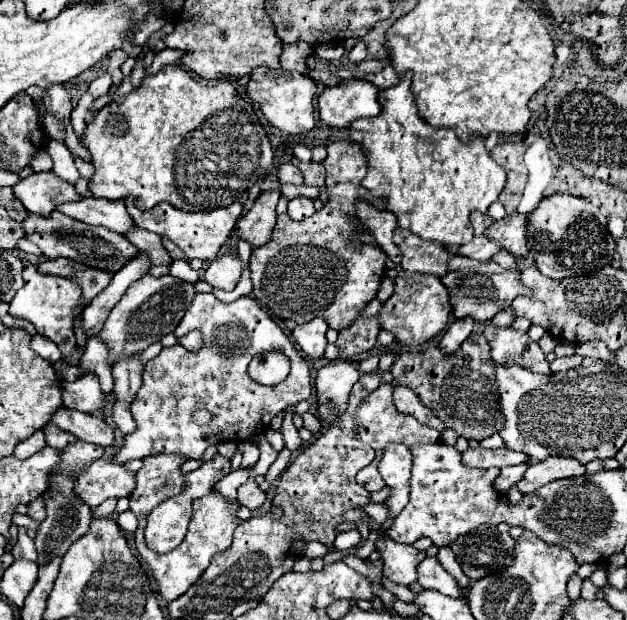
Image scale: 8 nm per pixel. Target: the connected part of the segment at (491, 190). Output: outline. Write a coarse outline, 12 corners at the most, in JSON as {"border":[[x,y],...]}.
{"border":[[409,73],[357,119],[401,229],[471,241],[507,181],[483,137],[427,125]]}

